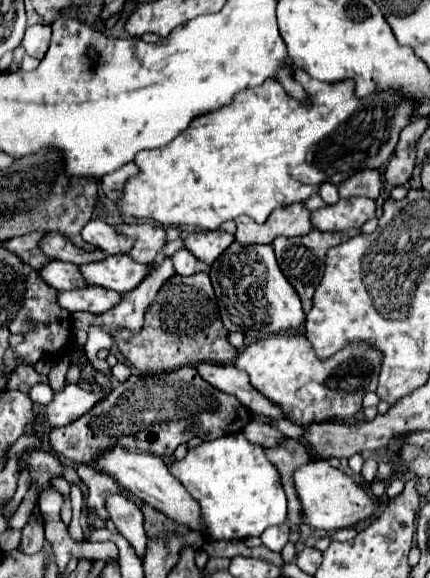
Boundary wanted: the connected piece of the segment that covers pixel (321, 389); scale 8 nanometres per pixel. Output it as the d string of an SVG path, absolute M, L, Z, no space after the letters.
M272 334L264 340L246 346L244 352L234 362L236 368L244 370L250 376L250 382L252 386L256 386L256 390L260 390L266 398L272 398L272 402L284 406L286 416L300 426L306 426L310 422L342 420L354 416L362 408L364 394L376 392L380 364L382 364L382 352L376 346L370 346L368 342L350 342L332 358L320 360L310 340L304 334Z

